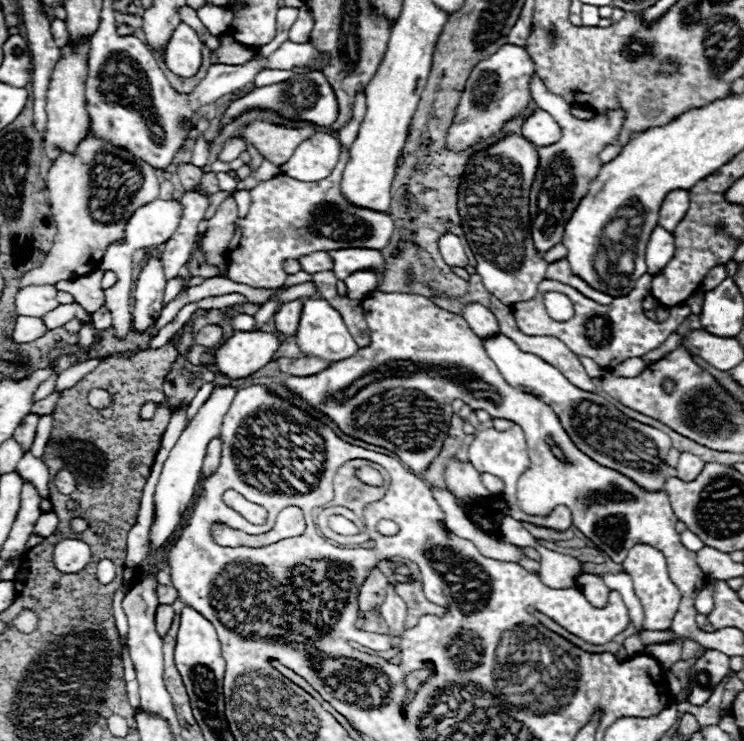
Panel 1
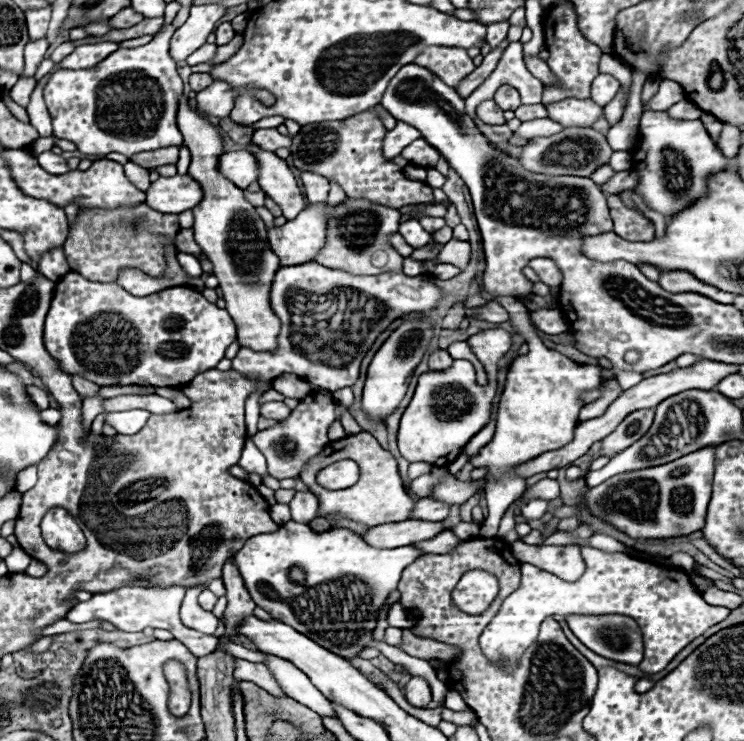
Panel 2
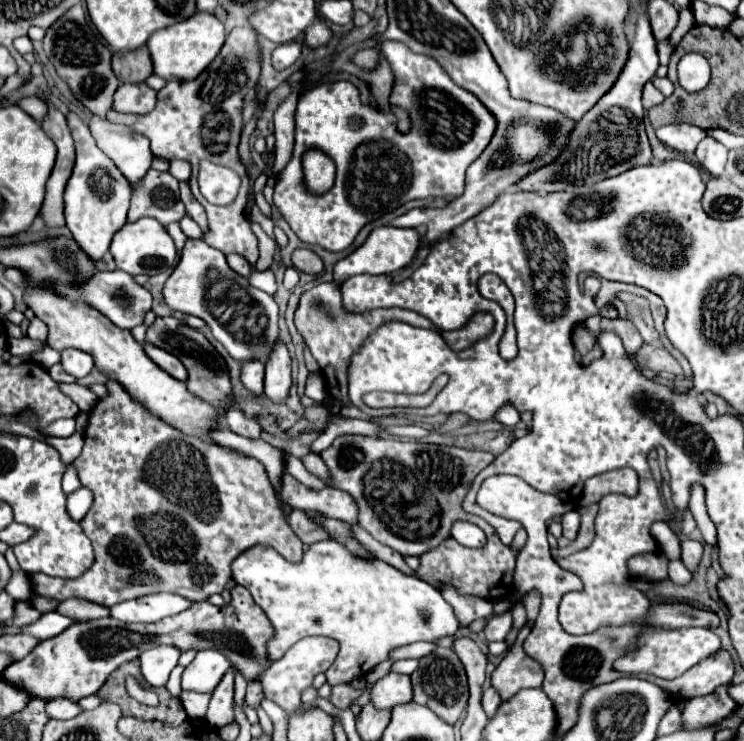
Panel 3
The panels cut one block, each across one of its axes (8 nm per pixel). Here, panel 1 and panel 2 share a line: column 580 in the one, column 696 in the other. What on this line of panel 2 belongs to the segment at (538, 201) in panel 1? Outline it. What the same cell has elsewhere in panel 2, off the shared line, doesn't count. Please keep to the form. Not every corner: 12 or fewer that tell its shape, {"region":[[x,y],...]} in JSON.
{"region":[[644,112],[634,192],[674,216],[728,158],[700,120]]}

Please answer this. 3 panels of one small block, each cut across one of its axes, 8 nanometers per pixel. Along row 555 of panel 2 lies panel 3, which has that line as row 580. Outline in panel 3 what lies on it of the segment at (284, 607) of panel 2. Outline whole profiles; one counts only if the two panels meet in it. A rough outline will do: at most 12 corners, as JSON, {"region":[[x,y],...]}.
{"region":[[322,540],[290,564],[254,546],[234,580],[276,634],[340,652],[332,686],[396,646],[454,636],[428,582]]}

